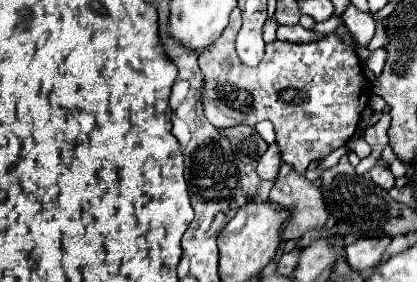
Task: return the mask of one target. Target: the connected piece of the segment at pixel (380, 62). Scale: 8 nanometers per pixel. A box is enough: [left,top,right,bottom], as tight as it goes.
[366,48,386,76]

